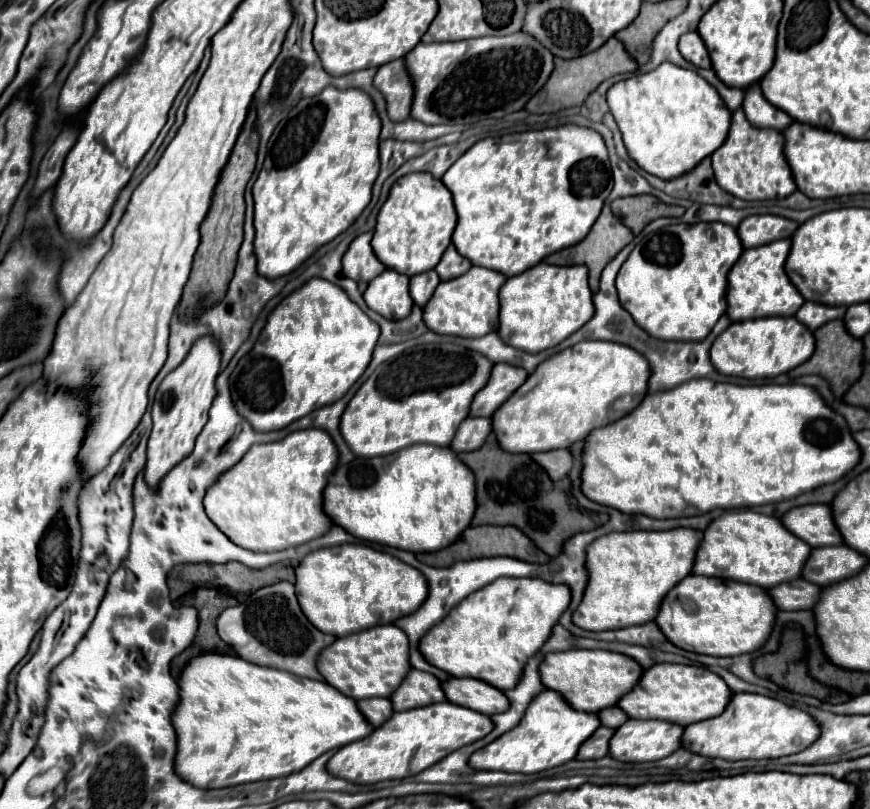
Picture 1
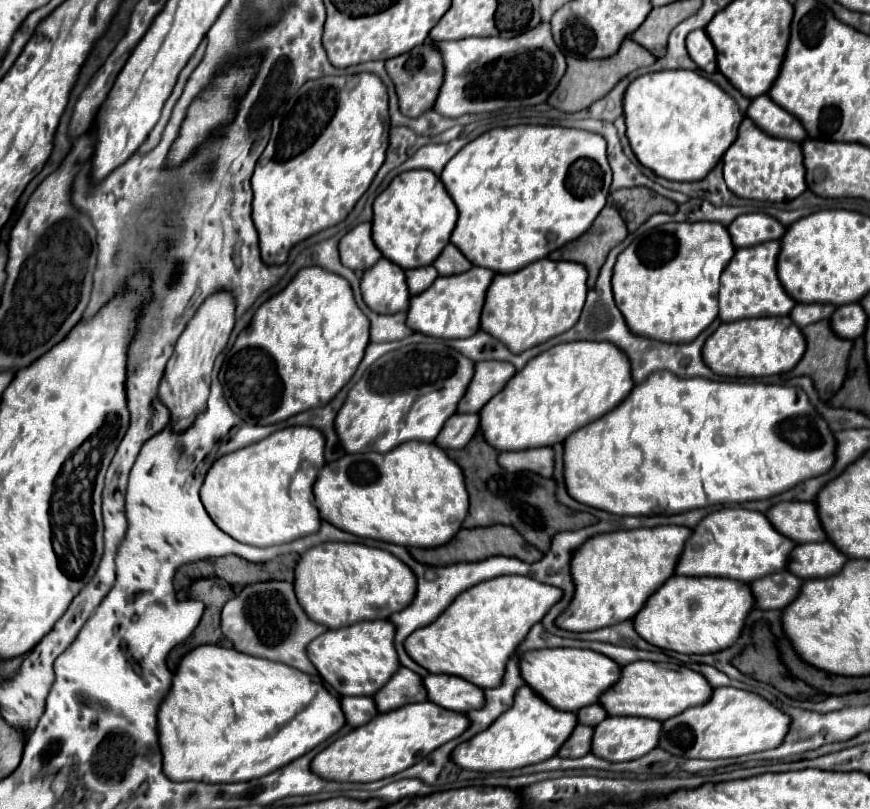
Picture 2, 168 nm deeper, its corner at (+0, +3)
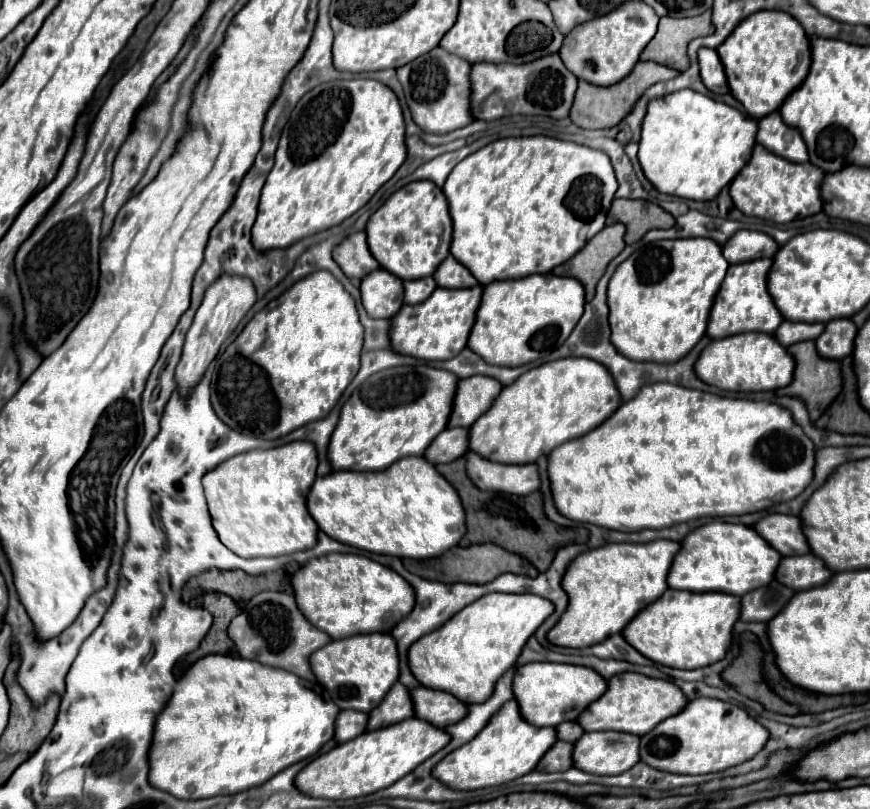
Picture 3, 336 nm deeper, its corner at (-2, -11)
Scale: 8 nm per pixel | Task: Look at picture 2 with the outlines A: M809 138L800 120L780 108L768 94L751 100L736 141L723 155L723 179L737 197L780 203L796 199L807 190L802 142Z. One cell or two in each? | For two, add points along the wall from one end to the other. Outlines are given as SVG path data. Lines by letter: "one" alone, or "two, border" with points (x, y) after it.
A: two, border (745, 116), (770, 135), (786, 137), (790, 140), (796, 140), (800, 144)

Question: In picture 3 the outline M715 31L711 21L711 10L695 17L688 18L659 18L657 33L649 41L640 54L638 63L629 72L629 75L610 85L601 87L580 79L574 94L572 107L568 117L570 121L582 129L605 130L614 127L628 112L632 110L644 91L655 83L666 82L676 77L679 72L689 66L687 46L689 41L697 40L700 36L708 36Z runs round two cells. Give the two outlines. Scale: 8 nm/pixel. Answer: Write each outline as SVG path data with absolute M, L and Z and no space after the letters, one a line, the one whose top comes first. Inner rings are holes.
M711 10L695 17L659 18L657 33L640 54L641 61L654 61L675 71L683 72L689 66L689 41L708 36L715 31Z
M638 60L638 63L634 65L628 76L608 87L593 85L593 83L580 79L568 117L575 126L585 130L609 129L609 127L616 126L632 110L637 100L650 86L655 85L655 83L669 81L678 74L679 71L675 71L675 69L665 67L659 63L654 63L654 61Z

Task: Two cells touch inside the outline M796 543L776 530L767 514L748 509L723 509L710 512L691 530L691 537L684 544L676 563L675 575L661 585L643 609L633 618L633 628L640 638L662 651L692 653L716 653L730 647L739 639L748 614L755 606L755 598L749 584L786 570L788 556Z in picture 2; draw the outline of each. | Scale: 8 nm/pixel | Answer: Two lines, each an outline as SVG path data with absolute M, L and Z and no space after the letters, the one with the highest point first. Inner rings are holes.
M723 509L710 512L701 519L691 530L691 537L684 544L683 553L680 553L676 563L675 574L682 576L712 576L734 579L749 585L761 577L771 573L786 570L788 556L796 543L776 530L768 521L767 514L748 509Z
M672 575L661 585L643 609L633 618L633 628L640 638L662 651L692 653L716 653L730 647L739 639L748 614L755 606L755 598L749 585L734 579L712 576Z

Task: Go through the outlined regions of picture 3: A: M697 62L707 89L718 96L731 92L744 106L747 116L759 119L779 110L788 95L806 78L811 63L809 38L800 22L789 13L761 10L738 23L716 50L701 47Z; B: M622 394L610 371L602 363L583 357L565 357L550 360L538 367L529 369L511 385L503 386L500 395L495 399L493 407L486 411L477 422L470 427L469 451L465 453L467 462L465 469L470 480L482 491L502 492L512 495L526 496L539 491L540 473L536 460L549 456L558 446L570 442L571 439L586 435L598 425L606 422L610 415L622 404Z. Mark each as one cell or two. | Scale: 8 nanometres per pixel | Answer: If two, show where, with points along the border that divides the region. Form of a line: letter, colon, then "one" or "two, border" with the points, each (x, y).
A: two, border (716, 50), (723, 71), (730, 91)
B: two, border (469, 451), (473, 450), (484, 458), (496, 462), (535, 462)

